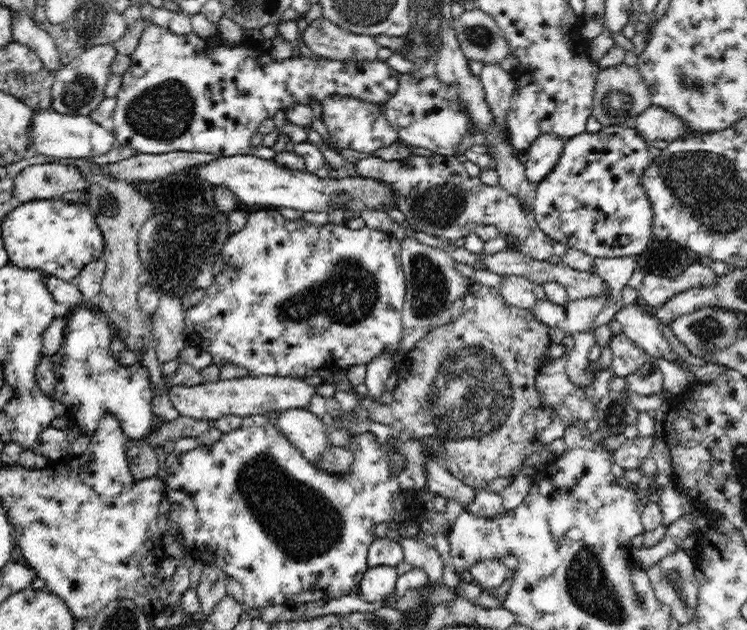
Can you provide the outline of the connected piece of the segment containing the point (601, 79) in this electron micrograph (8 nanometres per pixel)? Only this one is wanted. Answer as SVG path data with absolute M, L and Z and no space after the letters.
M622 63L607 69L600 68L595 86L596 93L593 96L591 116L604 126L620 125L630 118L637 117L644 109L652 105L649 88L636 66Z

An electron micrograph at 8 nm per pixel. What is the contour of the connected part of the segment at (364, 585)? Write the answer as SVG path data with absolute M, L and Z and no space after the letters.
M378 565L367 568L357 586L358 596L372 604L382 602L393 592L398 576L395 566Z

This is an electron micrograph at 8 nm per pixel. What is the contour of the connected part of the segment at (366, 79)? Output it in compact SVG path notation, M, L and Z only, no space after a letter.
M149 22L147 27L140 33L138 37L138 46L129 55L130 64L127 70L121 74L120 88L116 91L116 107L113 111L113 130L111 131L115 136L118 145L128 146L134 152L142 154L164 154L179 150L180 152L203 152L204 154L217 154L217 156L234 156L234 155L250 155L251 148L250 138L258 132L260 124L266 118L274 118L276 112L280 110L285 111L288 106L294 104L301 104L302 106L311 106L311 104L320 104L326 102L332 96L349 96L350 98L357 98L370 104L382 105L396 92L399 73L390 69L386 61L380 59L368 60L336 60L328 59L322 56L293 56L290 58L283 58L276 60L266 54L259 48L250 45L240 44L238 46L229 47L227 42L220 36L210 36L202 38L194 31L185 35L174 34L167 28L156 26Z

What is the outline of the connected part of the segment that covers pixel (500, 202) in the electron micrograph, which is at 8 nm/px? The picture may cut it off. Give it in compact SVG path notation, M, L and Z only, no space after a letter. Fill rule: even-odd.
M430 153L426 156L412 155L403 159L386 160L372 154L355 163L355 172L362 178L371 178L385 184L391 190L393 206L400 210L407 230L421 232L426 236L443 238L454 242L474 233L476 226L492 225L502 234L514 234L520 247L518 252L538 261L550 256L562 258L567 247L558 244L539 231L532 209L523 208L510 192L498 185L489 186L478 177L469 176L459 156L442 156Z

